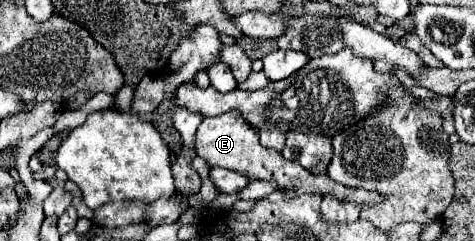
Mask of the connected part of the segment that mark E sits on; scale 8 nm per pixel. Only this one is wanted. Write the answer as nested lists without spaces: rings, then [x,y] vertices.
[[[235,110],[213,116],[213,118],[203,118],[203,122],[199,124],[199,130],[197,130],[197,156],[207,160],[209,166],[235,170],[251,180],[273,180],[273,182],[277,182],[277,186],[281,190],[287,190],[293,196],[299,196],[299,194],[327,196],[327,194],[331,194],[343,202],[355,202],[355,204],[379,204],[379,202],[383,202],[383,196],[377,192],[341,186],[339,182],[333,182],[329,176],[311,174],[299,162],[289,162],[279,152],[263,148],[259,144],[259,134],[247,122],[243,122],[243,116]]]

